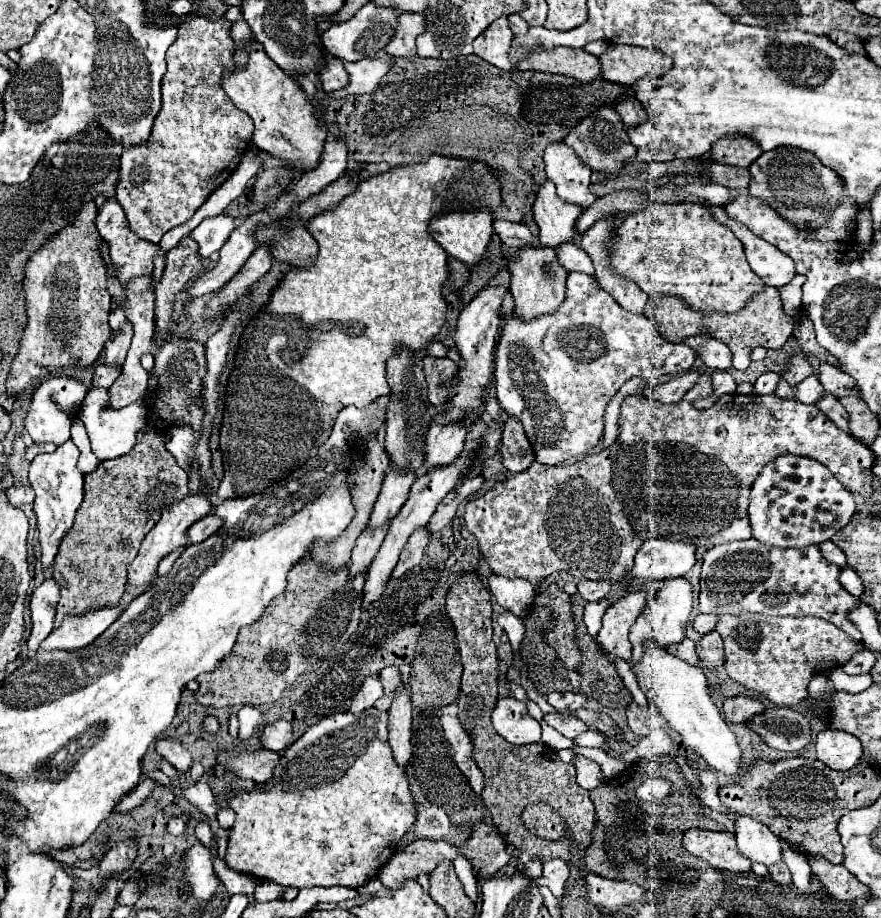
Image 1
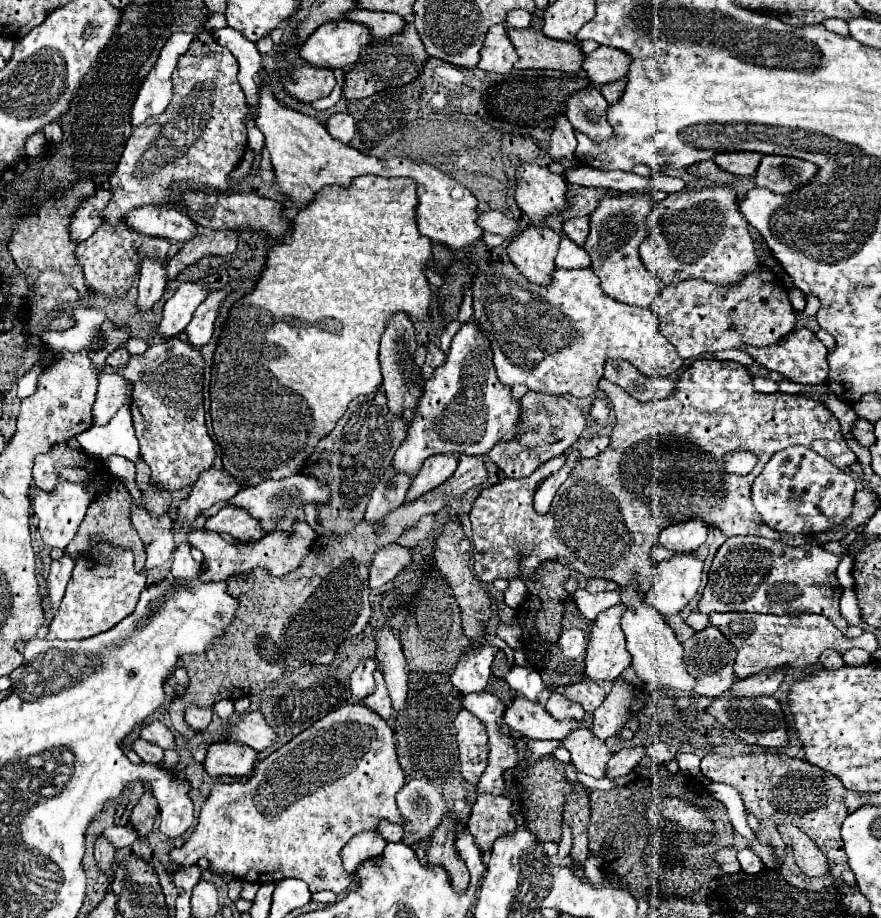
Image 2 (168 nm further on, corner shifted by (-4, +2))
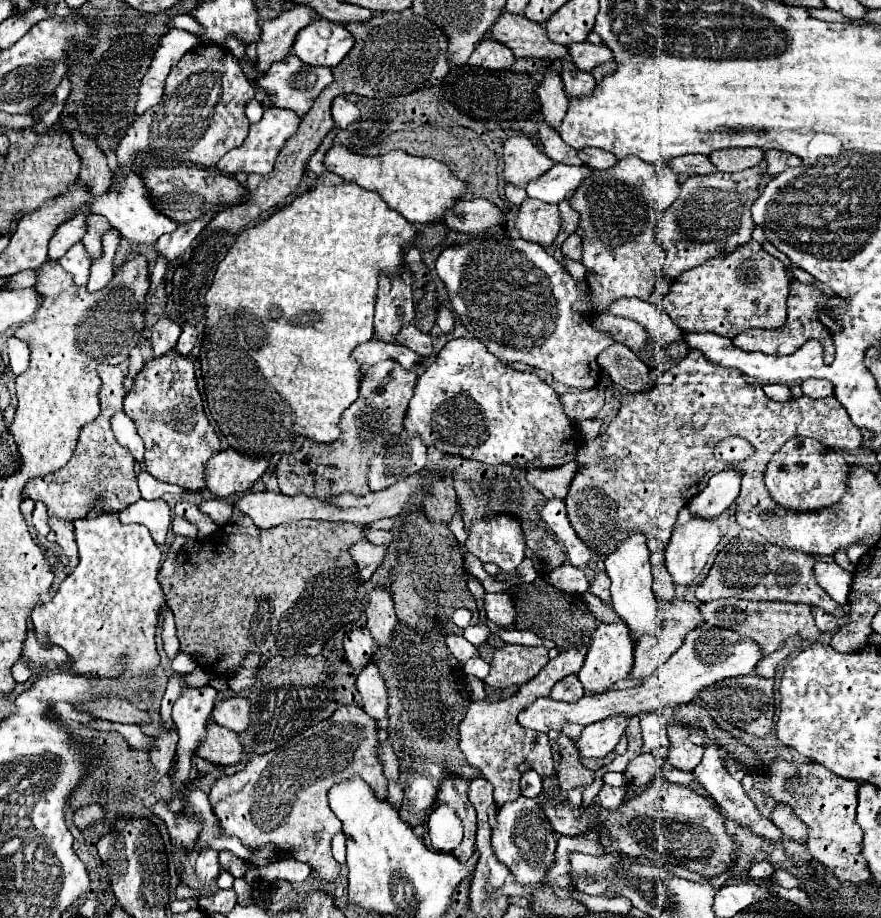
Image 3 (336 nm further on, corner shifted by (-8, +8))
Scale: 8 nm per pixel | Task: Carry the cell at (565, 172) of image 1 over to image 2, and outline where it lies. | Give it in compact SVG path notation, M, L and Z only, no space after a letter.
M558 116L556 118L556 126L554 126L554 132L552 132L552 138L550 138L550 156L554 162L560 162L560 160L572 160L576 162L576 136L574 136L574 128L572 124L568 122L566 116Z

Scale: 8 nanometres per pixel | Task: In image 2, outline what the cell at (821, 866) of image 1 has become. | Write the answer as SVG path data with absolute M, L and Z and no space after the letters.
M780 824L778 826L780 836L784 838L786 846L792 848L796 864L806 876L824 876L828 874L828 860L820 848L796 826L792 824Z

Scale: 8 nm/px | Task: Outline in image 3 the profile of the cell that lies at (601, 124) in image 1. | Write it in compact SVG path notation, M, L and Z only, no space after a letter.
M562 70L560 72L562 82L564 82L564 90L566 94L572 94L572 98L584 96L584 94L592 94L596 80L592 78L590 72L582 72L582 70Z

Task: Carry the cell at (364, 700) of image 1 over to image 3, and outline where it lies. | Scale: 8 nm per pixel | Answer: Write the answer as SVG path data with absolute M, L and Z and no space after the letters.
M352 628L344 636L344 652L346 652L346 658L348 658L348 662L356 670L362 670L370 662L372 650L374 650L374 640L372 640L370 632L366 632L362 628Z

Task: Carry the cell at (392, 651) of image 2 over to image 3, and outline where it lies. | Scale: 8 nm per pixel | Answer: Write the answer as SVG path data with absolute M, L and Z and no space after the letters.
M378 586L370 592L370 600L366 606L366 626L372 634L372 638L380 646L388 646L392 640L392 632L396 626L396 614L394 614L394 602L390 596L390 590Z

